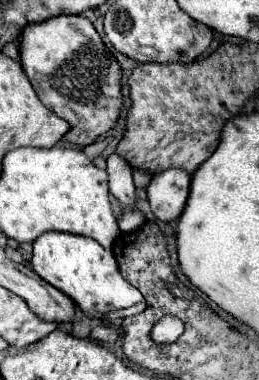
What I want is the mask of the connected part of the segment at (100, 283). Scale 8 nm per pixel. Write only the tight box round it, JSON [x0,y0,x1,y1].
[31,232,147,318]

